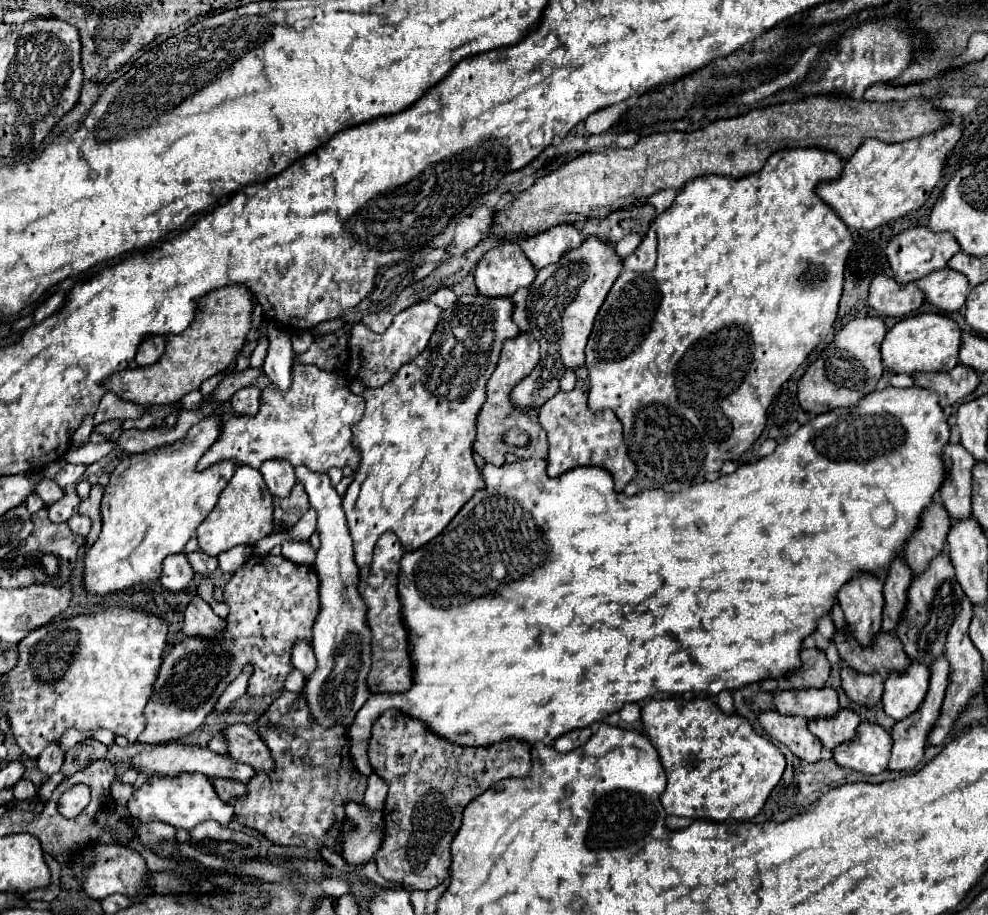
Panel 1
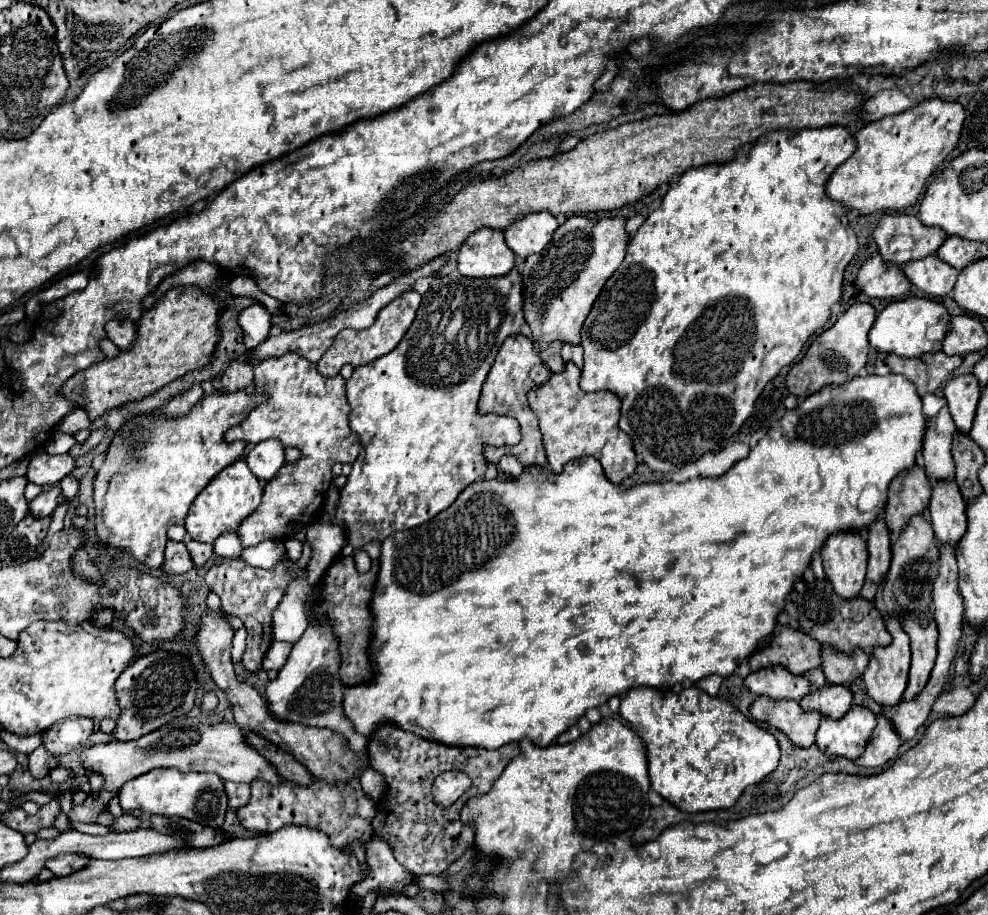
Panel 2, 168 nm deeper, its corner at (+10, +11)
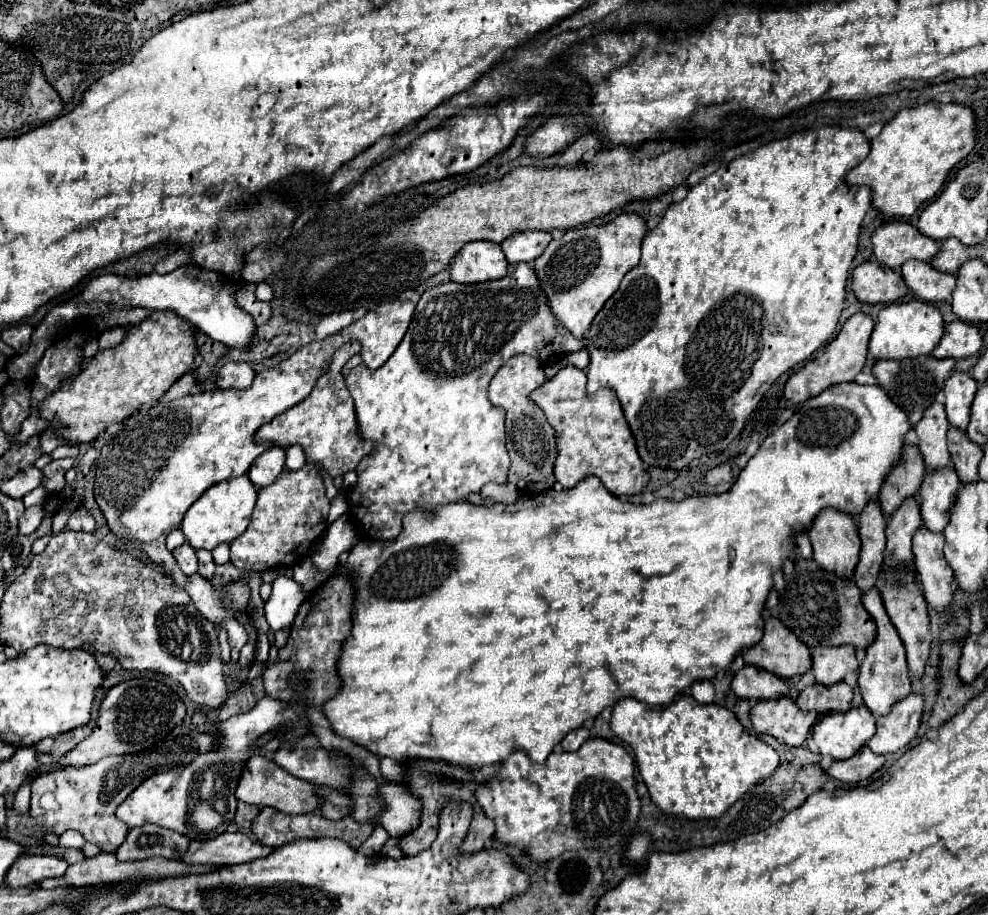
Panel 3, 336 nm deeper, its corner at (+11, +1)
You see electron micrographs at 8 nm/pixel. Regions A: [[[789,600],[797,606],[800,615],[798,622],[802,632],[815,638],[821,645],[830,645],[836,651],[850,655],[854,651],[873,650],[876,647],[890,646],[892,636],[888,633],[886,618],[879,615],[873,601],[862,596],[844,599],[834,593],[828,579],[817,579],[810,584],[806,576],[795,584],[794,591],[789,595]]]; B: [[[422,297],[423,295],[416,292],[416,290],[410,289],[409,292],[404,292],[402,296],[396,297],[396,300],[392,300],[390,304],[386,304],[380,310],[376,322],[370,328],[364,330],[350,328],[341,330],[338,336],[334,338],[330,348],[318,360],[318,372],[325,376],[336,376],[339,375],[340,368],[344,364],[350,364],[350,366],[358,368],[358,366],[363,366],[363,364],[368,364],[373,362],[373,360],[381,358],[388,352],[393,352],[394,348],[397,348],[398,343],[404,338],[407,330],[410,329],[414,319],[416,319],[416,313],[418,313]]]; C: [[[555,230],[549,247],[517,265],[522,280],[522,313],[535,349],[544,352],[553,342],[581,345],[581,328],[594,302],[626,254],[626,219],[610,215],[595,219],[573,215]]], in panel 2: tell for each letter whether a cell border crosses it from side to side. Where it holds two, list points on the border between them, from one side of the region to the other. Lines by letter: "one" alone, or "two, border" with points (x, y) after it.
A: one
B: one
C: one

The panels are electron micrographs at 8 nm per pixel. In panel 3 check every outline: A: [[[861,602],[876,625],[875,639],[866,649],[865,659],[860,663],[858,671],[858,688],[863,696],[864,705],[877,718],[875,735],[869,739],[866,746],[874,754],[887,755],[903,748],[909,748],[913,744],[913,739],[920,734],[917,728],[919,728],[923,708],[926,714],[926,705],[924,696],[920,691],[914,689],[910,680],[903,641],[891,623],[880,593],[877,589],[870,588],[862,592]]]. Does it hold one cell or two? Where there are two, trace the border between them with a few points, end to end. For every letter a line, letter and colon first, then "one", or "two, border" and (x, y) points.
A: two, border (914, 689), (907, 697), (900, 699), (886, 714), (880, 715), (877, 718)

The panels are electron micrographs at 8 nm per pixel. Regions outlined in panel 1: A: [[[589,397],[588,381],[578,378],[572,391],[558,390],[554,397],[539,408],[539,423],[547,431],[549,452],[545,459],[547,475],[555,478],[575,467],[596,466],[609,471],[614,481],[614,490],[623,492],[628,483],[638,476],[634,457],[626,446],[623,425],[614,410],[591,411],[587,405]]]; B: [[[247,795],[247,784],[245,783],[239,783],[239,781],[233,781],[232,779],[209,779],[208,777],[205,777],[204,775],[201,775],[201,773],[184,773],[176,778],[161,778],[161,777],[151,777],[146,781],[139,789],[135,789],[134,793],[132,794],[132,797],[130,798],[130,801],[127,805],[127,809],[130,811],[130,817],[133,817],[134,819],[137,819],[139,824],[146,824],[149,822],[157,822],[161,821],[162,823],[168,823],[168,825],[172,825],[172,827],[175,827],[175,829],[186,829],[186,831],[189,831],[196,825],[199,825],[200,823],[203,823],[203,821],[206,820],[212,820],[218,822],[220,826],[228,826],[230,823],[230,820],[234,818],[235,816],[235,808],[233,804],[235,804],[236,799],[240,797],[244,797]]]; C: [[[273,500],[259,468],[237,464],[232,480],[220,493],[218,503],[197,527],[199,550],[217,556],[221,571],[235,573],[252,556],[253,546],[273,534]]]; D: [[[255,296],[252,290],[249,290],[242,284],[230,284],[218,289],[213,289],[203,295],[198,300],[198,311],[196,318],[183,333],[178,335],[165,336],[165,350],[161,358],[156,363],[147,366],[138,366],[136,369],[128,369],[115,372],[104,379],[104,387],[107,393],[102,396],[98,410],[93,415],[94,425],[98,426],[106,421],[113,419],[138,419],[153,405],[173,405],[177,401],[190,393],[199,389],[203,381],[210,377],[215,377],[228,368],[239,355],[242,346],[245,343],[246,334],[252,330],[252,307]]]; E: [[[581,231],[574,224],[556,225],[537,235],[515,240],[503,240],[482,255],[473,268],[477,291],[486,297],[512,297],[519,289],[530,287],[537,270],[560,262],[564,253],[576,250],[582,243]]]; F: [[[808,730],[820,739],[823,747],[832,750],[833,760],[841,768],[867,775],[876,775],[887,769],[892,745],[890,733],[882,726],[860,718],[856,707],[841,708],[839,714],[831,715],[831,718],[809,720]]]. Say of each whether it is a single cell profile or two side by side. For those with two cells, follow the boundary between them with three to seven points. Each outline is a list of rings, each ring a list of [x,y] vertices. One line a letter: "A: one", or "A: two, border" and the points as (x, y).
A: one
B: two, border (211, 780), (213, 789), (226, 802), (232, 805)
C: two, border (252, 546), (249, 544), (236, 544), (216, 555)
D: two, border (107, 392), (111, 391), (123, 400), (128, 400), (147, 408)
E: two, border (518, 239), (519, 247), (524, 256), (536, 270)
F: two, border (861, 718), (853, 736), (832, 750)

